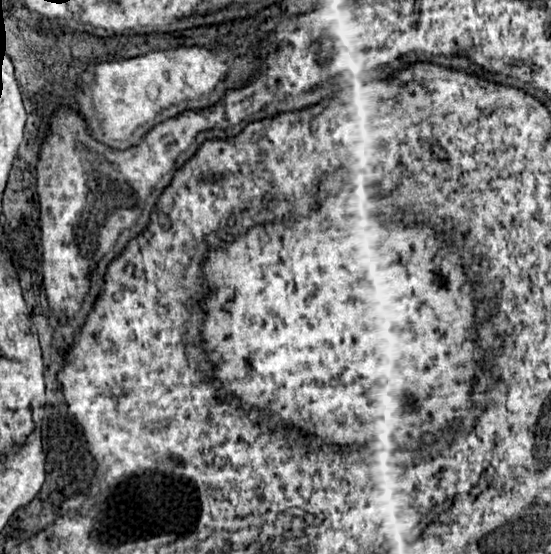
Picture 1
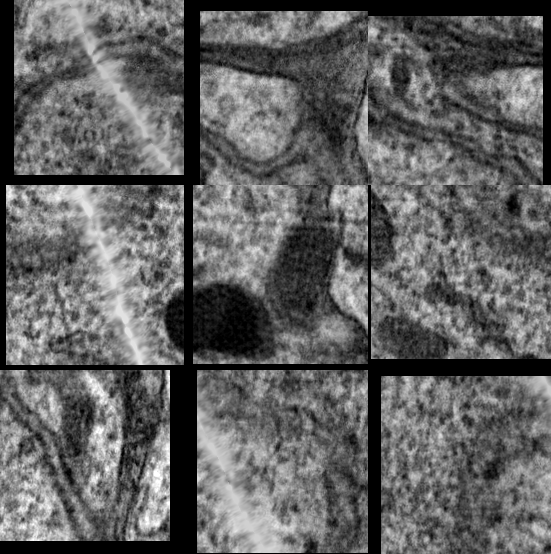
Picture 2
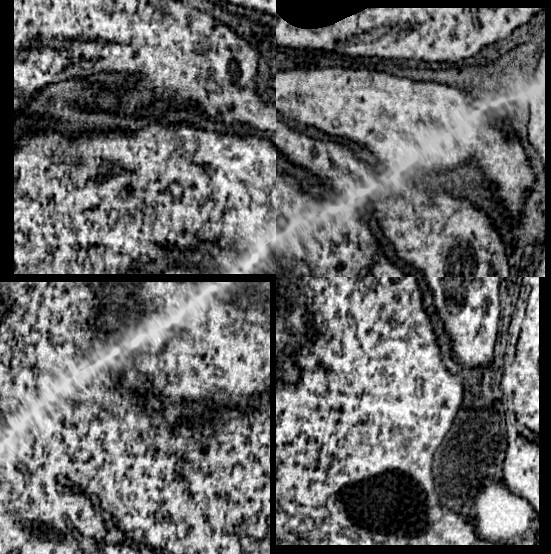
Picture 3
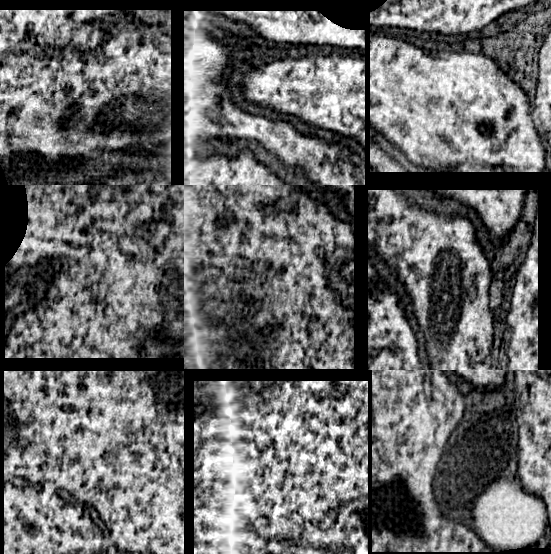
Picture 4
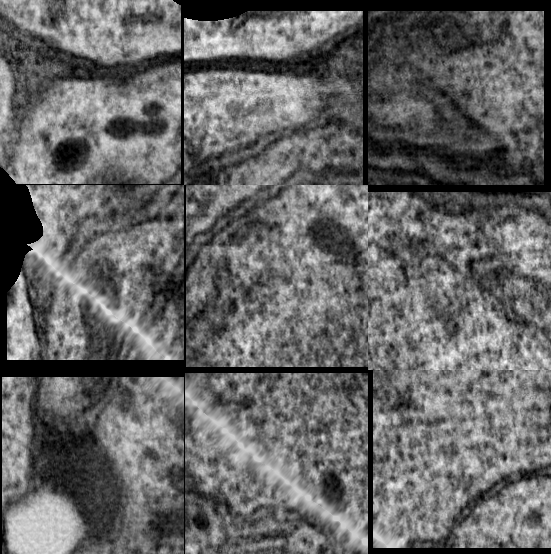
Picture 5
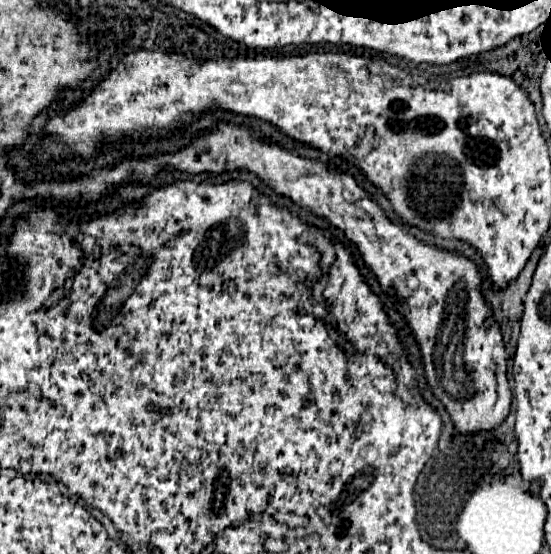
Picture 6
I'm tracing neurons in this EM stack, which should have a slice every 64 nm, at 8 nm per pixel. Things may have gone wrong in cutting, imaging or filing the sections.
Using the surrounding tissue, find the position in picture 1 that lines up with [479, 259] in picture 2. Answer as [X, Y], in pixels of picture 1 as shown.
[445, 456]

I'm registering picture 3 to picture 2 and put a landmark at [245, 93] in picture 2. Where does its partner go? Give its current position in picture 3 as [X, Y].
[403, 100]

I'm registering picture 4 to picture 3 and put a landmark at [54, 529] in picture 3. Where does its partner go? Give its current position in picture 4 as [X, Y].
[57, 539]

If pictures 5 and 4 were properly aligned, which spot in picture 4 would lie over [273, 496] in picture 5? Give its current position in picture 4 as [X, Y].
[282, 502]

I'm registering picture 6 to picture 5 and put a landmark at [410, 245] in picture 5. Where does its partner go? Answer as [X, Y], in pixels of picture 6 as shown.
[144, 234]

